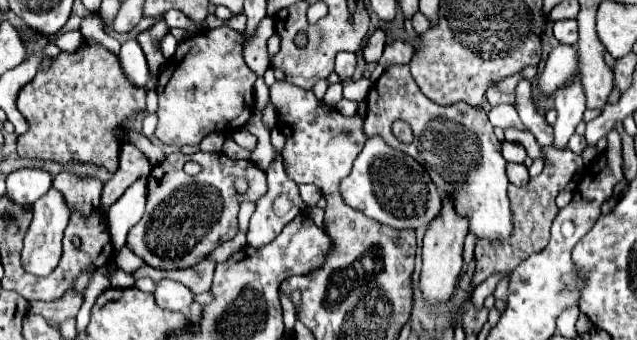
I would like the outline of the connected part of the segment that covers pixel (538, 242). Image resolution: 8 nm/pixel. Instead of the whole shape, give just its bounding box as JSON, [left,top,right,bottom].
[471,147,583,289]

